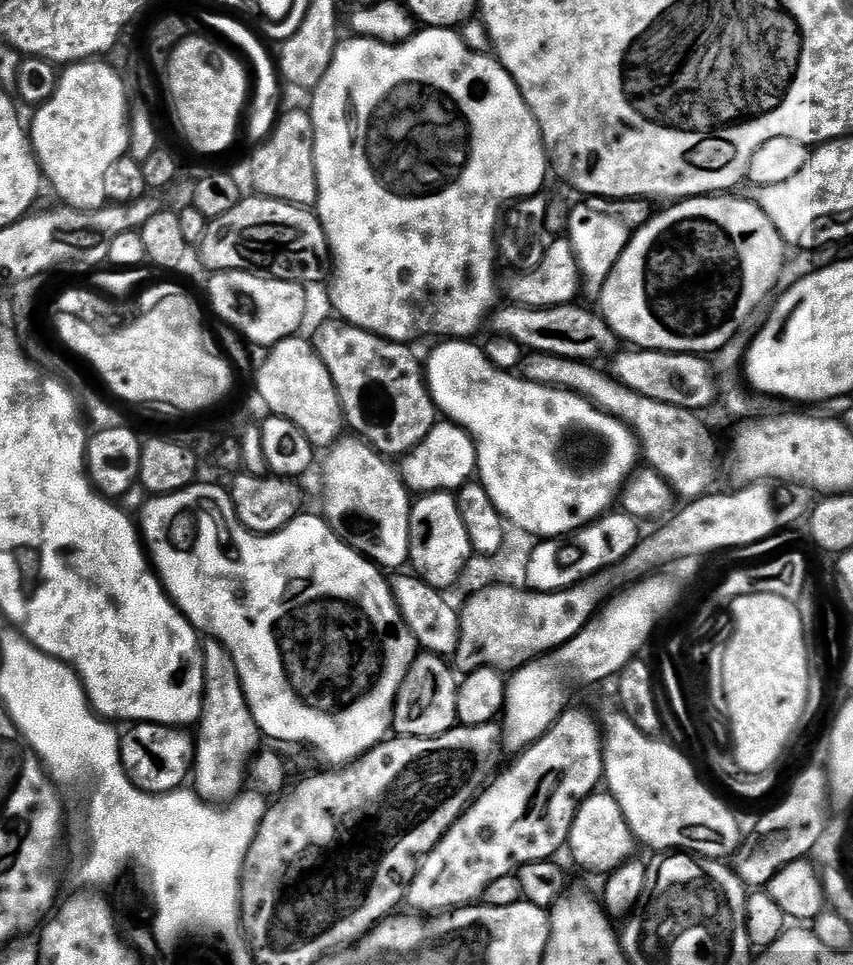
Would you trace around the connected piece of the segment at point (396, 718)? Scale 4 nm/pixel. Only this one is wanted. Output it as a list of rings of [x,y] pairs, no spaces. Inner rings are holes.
[[[431,654],[417,655],[398,690],[396,708],[392,711],[395,735],[430,738],[446,734],[457,727],[459,689],[457,673],[445,657]]]

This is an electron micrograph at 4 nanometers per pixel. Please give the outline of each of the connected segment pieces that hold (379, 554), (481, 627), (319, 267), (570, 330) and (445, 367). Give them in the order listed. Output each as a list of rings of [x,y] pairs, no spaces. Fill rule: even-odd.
[[[348,434],[336,441],[324,456],[324,509],[322,515],[329,524],[340,526],[347,516],[365,516],[376,531],[376,544],[363,545],[362,551],[369,560],[375,562],[381,569],[400,568],[409,563],[410,550],[410,514],[414,503],[413,497],[401,473],[391,468],[389,461],[377,452],[367,440]]]
[[[605,570],[561,592],[536,593],[495,583],[469,595],[459,611],[460,634],[454,653],[455,667],[464,674],[481,667],[512,672],[545,655],[548,650],[561,648],[601,611],[606,600],[604,594],[612,584],[612,575],[611,571]]]
[[[252,194],[252,197],[241,199],[238,206],[234,206],[234,210],[230,210],[230,214],[222,214],[222,218],[214,218],[208,221],[206,230],[202,234],[200,243],[198,245],[200,251],[200,260],[208,267],[209,273],[214,272],[255,272],[257,274],[267,274],[274,280],[285,280],[291,284],[303,284],[311,286],[311,284],[320,284],[329,279],[330,269],[333,267],[332,253],[328,251],[328,239],[320,225],[320,217],[316,215],[315,211],[307,208],[301,208],[299,204],[287,204],[285,200],[270,200],[267,196],[259,194]]]
[[[573,302],[553,308],[497,307],[487,317],[486,324],[493,328],[492,332],[497,337],[513,340],[528,352],[545,352],[567,360],[592,362],[599,352],[611,353],[617,347],[615,344],[618,344],[618,338],[612,332],[611,326],[604,321],[603,316],[595,311],[587,312],[578,305],[579,303]]]
[[[448,338],[443,342],[437,343],[440,345],[429,354],[428,364],[426,360],[426,383],[428,392],[432,396],[437,409],[449,421],[464,428],[472,437],[473,442],[476,444],[476,471],[479,483],[483,484],[486,494],[490,494],[494,506],[502,513],[505,520],[509,520],[514,526],[528,531],[535,538],[563,538],[570,532],[577,532],[583,524],[590,523],[597,516],[607,513],[613,507],[612,499],[614,501],[617,499],[618,491],[625,481],[629,479],[630,473],[628,474],[628,471],[631,470],[636,456],[638,460],[638,448],[628,428],[620,420],[609,416],[601,408],[596,408],[589,400],[583,400],[581,396],[576,396],[573,392],[563,392],[561,388],[538,386],[534,382],[513,374],[511,371],[496,368],[488,361],[487,355],[479,343],[477,345],[468,343],[472,342],[464,338]]]

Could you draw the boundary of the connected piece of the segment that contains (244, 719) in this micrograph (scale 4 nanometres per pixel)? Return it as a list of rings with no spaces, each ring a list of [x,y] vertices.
[[[212,637],[201,639],[201,652],[205,685],[203,714],[198,721],[200,733],[194,736],[194,791],[205,802],[231,802],[241,795],[245,787],[244,762],[252,751],[257,751],[262,733],[249,709],[233,656]]]

